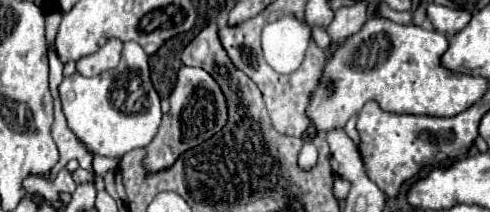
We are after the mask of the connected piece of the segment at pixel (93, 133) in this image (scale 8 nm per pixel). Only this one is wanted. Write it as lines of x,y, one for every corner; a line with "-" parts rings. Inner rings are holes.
125,42
123,52
121,52
121,62
115,70
103,72
99,76
87,78
81,74
73,74
69,78
63,78
59,92
61,92
61,104
63,104
63,114
67,118
69,128
73,134
93,152
101,156
123,156
135,148
145,148
153,138
155,132
161,124
161,104
159,104
159,94
153,88
151,80
141,80
141,84
135,90
135,108
131,112
119,112
115,104
111,102
111,88
113,82
119,74
123,74
123,64
149,64
147,54
143,48
135,42
-
151,96
151,98
149,98

